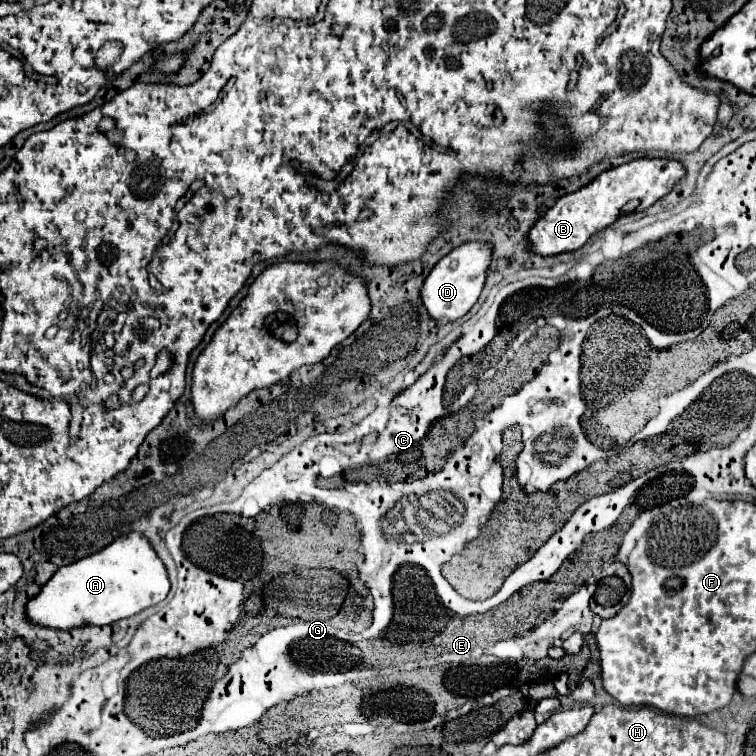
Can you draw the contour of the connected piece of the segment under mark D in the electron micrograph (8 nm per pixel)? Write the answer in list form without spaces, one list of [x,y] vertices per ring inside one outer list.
[[[482,241],[464,243],[456,247],[452,253],[448,253],[446,257],[442,257],[436,263],[436,267],[430,271],[430,275],[426,277],[424,287],[422,287],[422,301],[428,307],[430,317],[434,321],[440,317],[446,317],[448,321],[456,321],[464,317],[472,309],[472,305],[478,301],[484,289],[490,263],[492,263],[492,245],[482,243]]]

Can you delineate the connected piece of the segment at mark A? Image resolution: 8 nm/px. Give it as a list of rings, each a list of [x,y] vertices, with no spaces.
[[[126,533],[106,545],[100,553],[60,567],[42,591],[28,601],[28,619],[52,629],[72,629],[82,625],[110,625],[132,617],[146,607],[166,599],[170,581],[164,563],[142,533]]]

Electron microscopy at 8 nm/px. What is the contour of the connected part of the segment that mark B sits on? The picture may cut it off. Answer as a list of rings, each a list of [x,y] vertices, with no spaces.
[[[642,157],[620,167],[612,167],[600,173],[592,183],[588,183],[580,191],[560,197],[556,205],[548,209],[548,213],[544,213],[530,231],[530,249],[538,255],[558,255],[564,251],[576,251],[590,239],[590,235],[614,223],[622,215],[622,207],[628,201],[640,199],[640,209],[644,211],[652,203],[668,195],[674,189],[674,185],[684,177],[684,173],[686,169],[680,161],[666,157]]]

